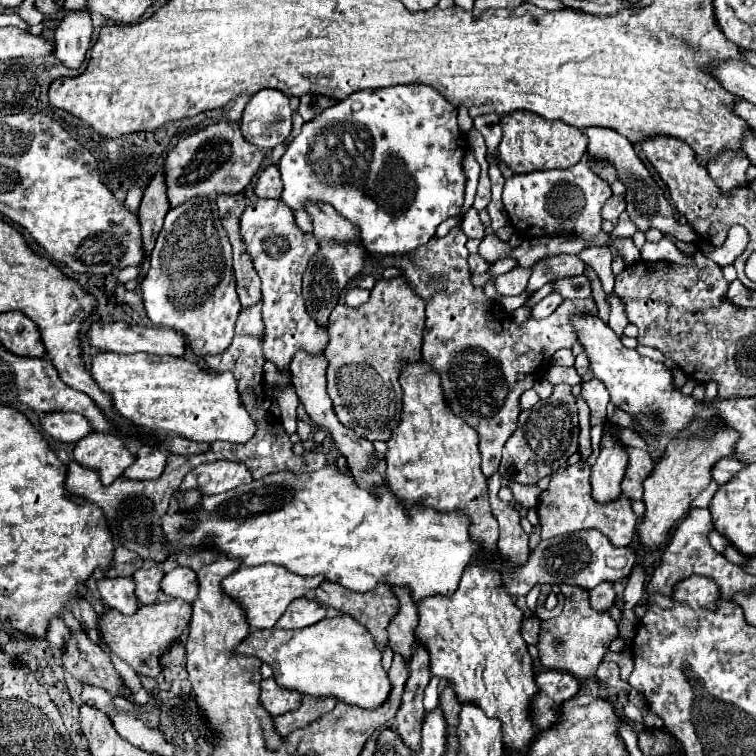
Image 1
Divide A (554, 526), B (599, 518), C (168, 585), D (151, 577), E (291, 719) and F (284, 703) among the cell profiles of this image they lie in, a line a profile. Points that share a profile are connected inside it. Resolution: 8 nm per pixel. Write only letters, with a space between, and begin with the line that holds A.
A B
C
D
E
F

